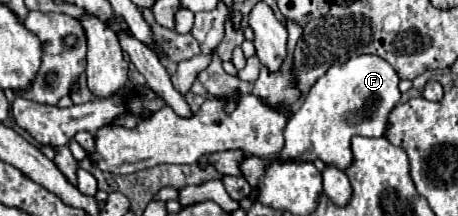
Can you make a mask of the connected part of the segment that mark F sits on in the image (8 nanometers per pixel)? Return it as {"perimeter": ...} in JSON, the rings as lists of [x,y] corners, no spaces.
{"perimeter":[[[357,55],[343,65],[333,65],[307,93],[305,103],[295,111],[285,127],[285,147],[279,159],[299,159],[333,163],[345,169],[351,163],[351,137],[381,137],[389,111],[399,103],[399,77],[393,67],[377,55]]]}

